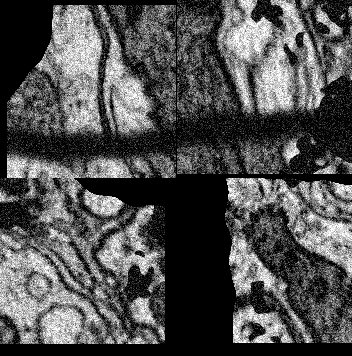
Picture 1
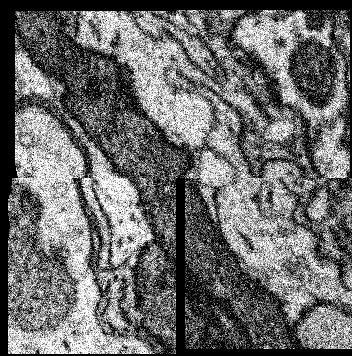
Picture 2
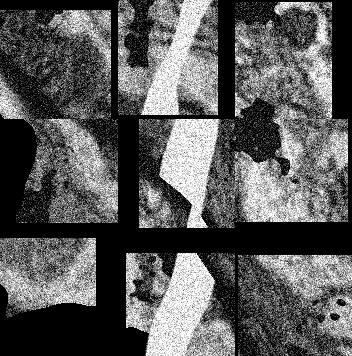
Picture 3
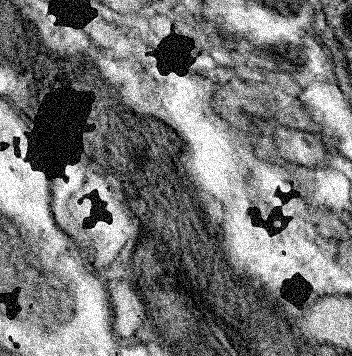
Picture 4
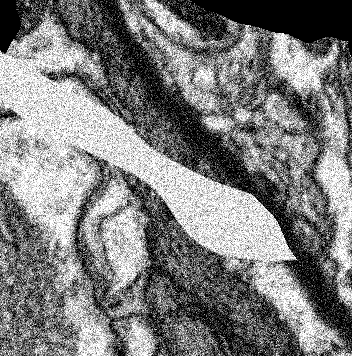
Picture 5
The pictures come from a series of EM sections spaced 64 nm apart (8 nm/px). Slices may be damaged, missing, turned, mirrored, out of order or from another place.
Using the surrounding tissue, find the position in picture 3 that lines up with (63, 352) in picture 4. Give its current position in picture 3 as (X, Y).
(70, 288)

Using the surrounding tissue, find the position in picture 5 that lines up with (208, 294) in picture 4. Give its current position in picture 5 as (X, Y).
(227, 322)

